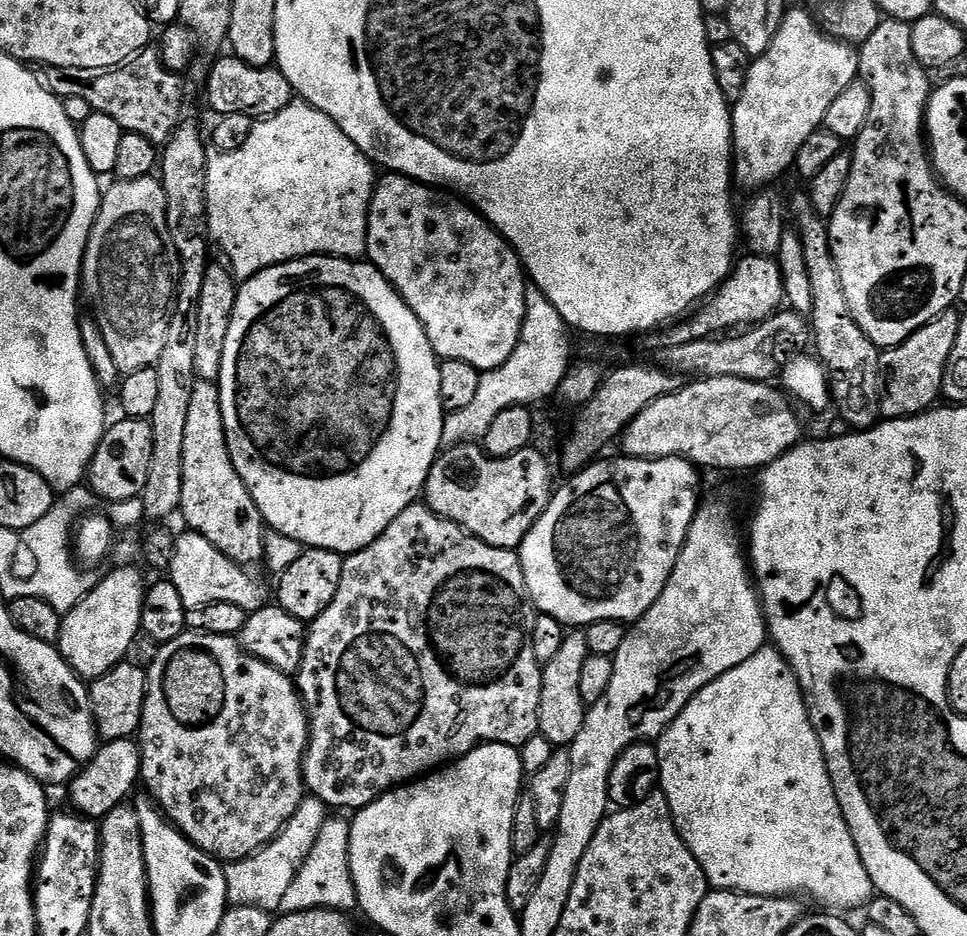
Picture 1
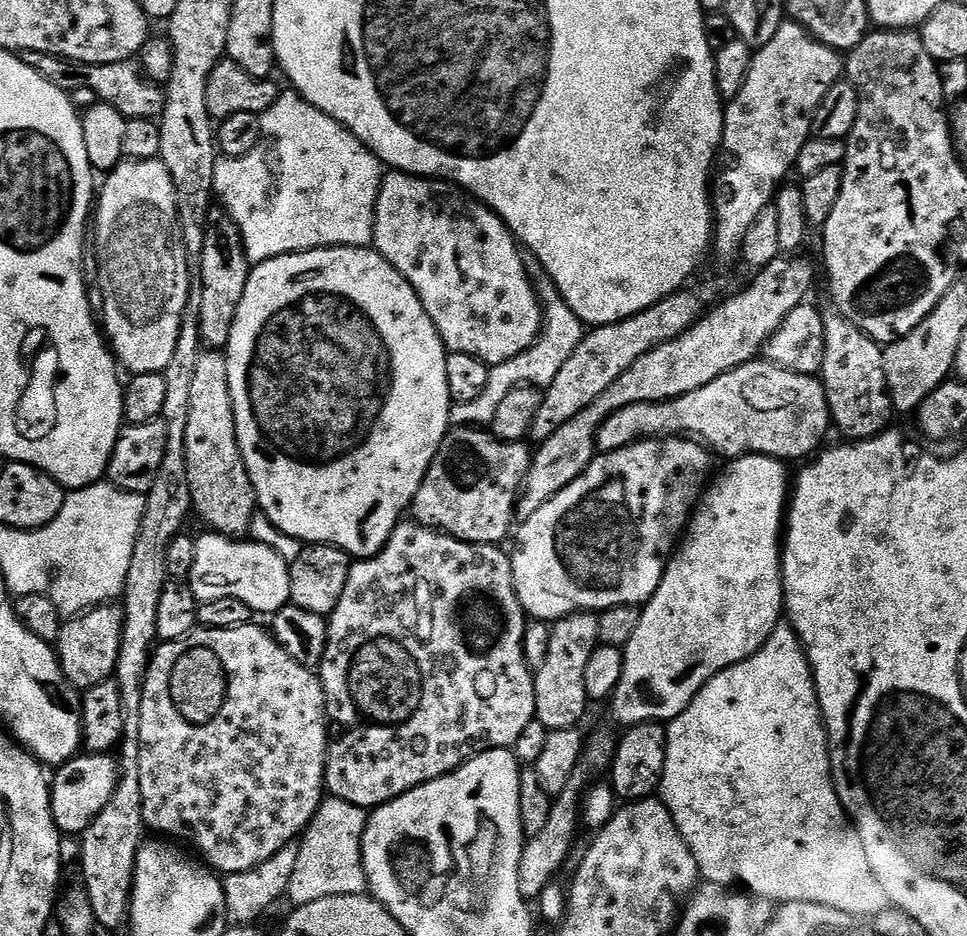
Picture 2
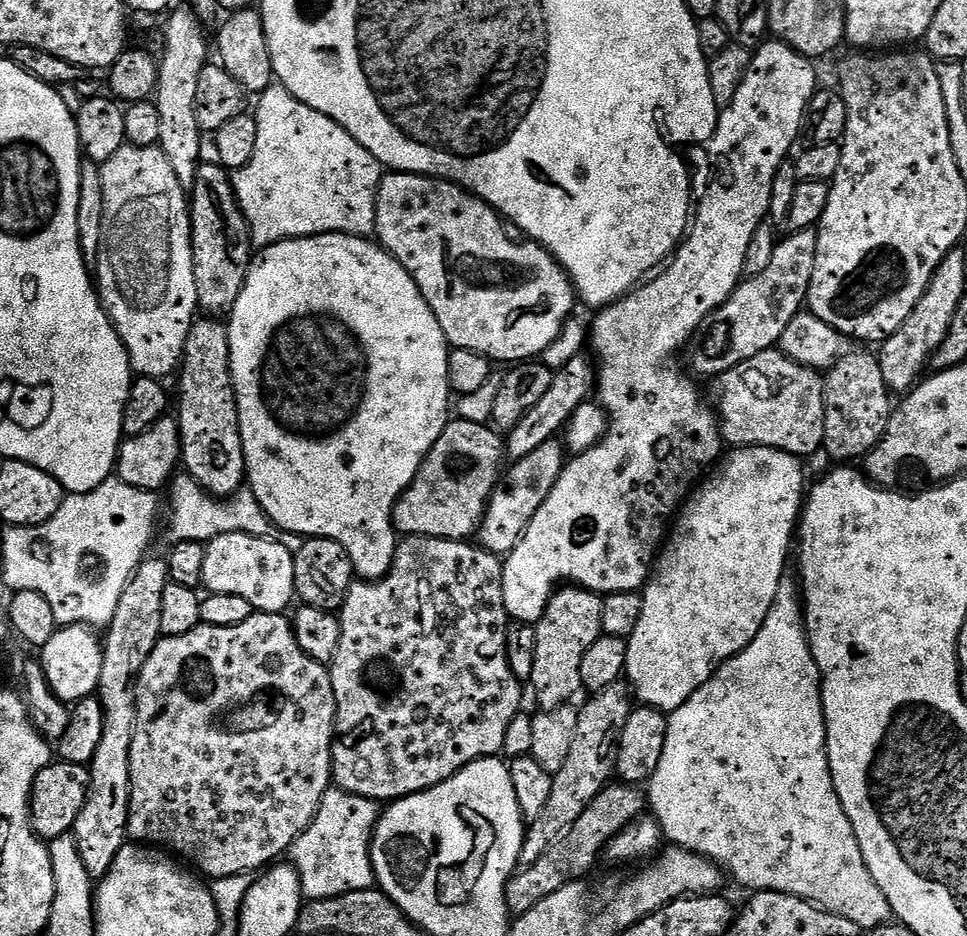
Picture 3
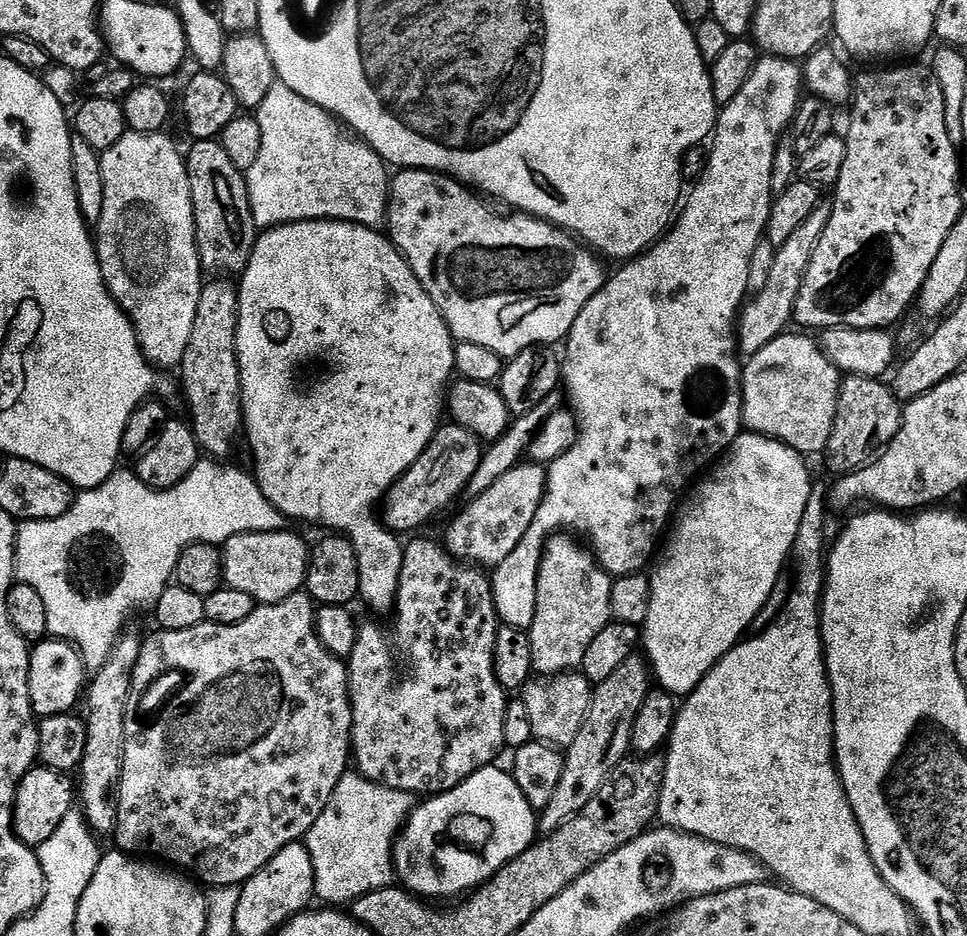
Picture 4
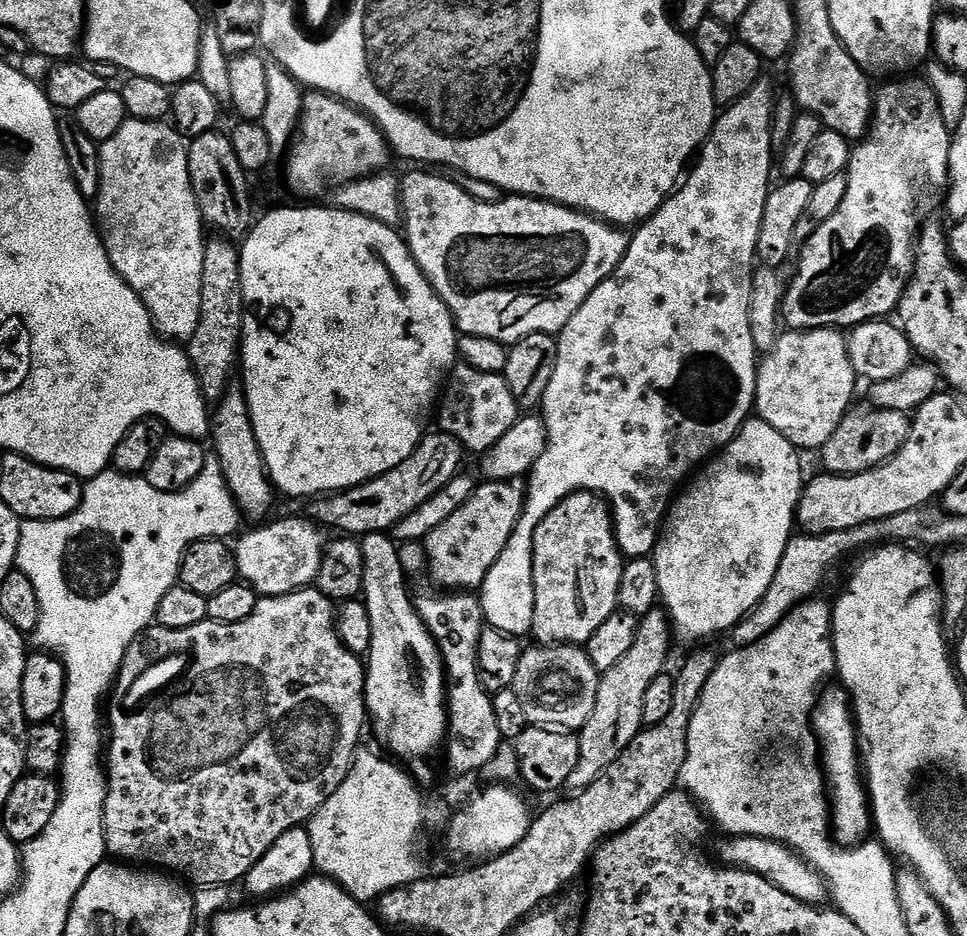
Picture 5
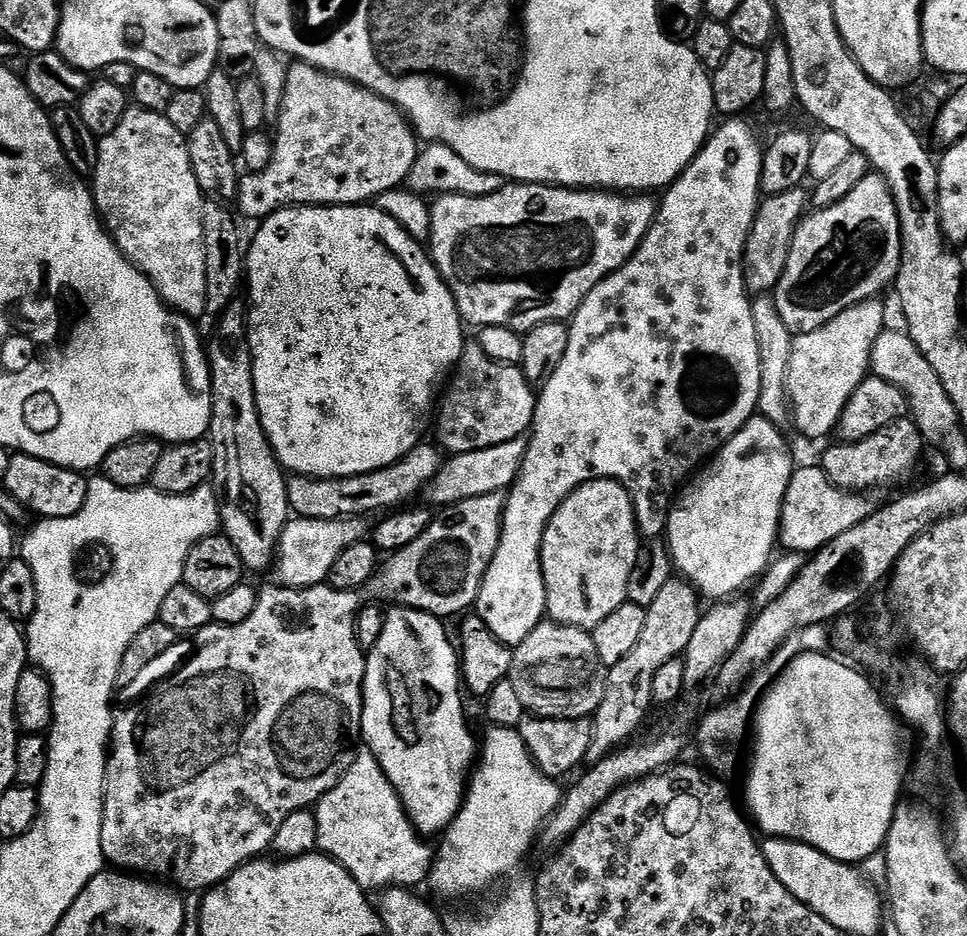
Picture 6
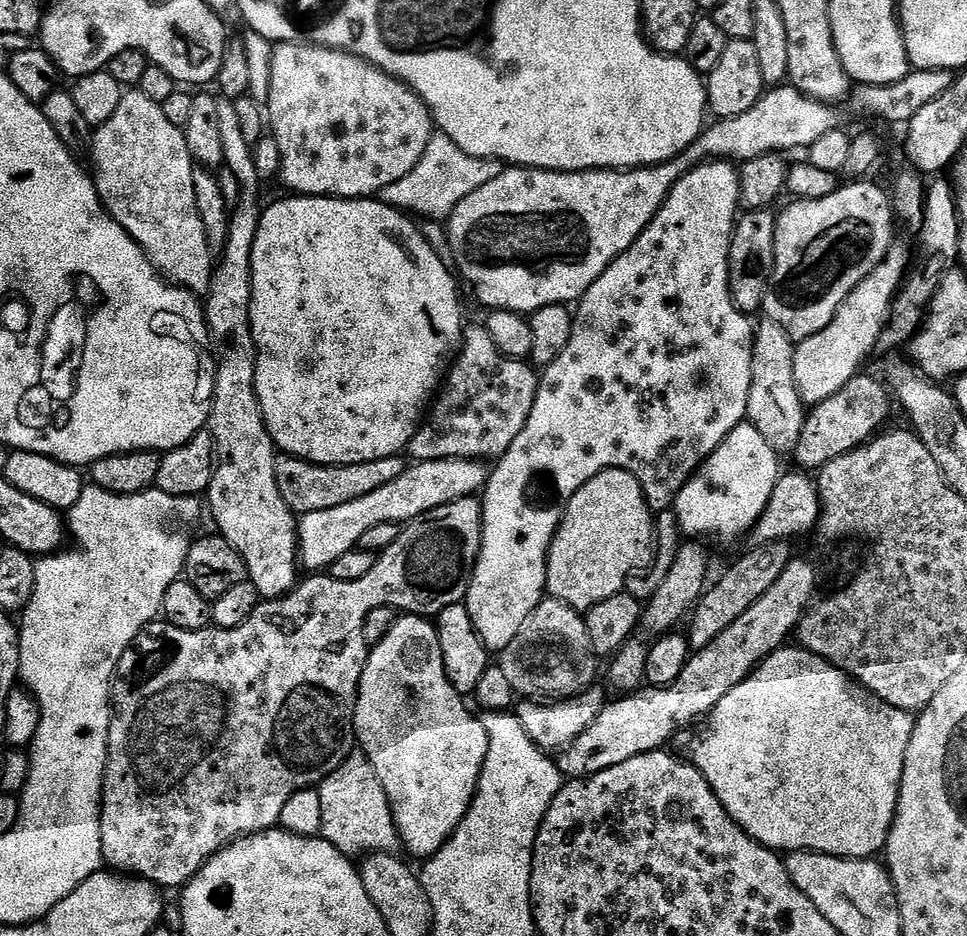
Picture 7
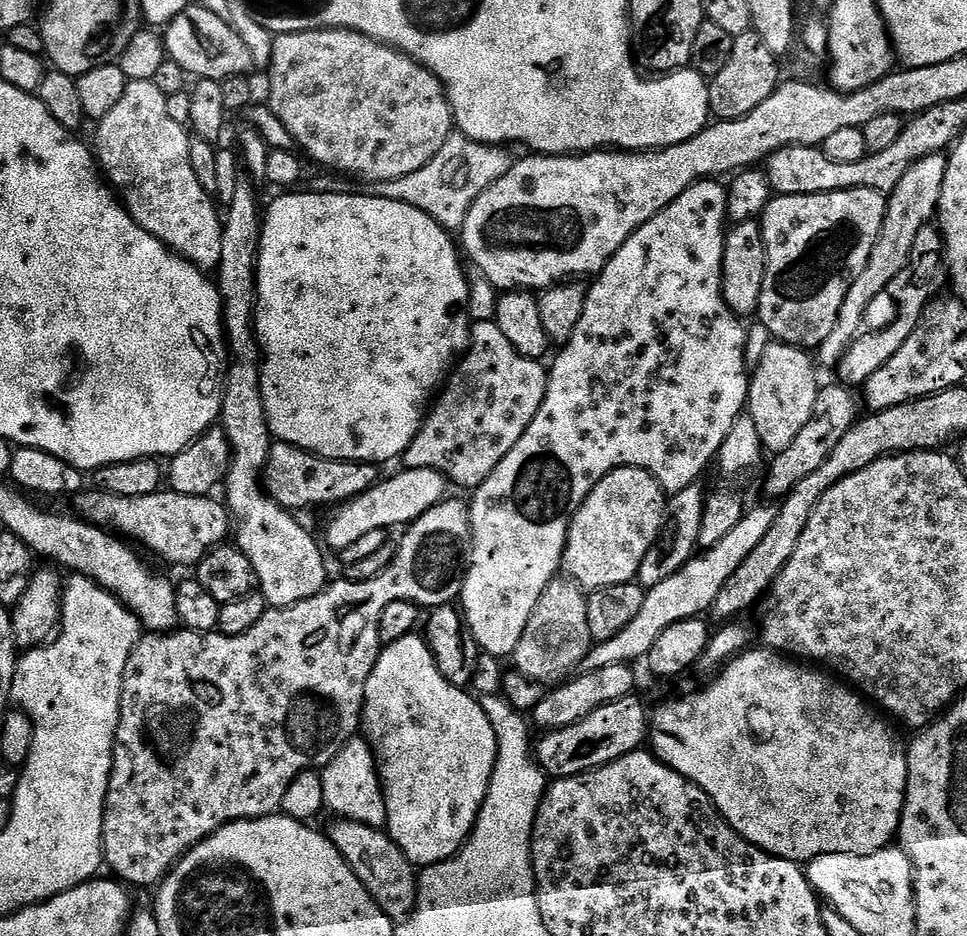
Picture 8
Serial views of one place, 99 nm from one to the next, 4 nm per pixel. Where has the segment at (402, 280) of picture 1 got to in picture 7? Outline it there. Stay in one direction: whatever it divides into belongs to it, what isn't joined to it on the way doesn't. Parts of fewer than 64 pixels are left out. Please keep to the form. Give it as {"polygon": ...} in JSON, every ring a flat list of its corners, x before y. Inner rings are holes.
{"polygon":[[776,86,771,90,765,91,759,102,754,106,750,106,750,110,746,110,746,114,738,114,734,118,726,118,725,120,717,119,716,124,709,123,701,132,700,136,693,144,688,147,685,152,681,152,674,160,667,160,665,164,651,164,649,168,625,168,617,170,614,168,591,168,588,172,559,172,550,168,522,168,519,166,508,166,498,178,494,178,492,182,487,182,481,189,474,191,469,197,463,198,452,214,446,220,446,231,448,234,448,243,452,245,454,253,454,264,458,269,459,275,468,279,470,287,476,291,476,296,485,304,488,310,506,310,507,312,518,312,521,314,531,314,542,310,546,306,554,306,555,304,571,305,573,302,579,301,590,290,590,286,594,286,594,282,598,282,598,278,607,270,614,261,616,261,623,252,633,244,642,234,642,230,646,230,646,226,658,214,658,210,666,202,666,198,670,194,670,190,676,185,687,172,693,168,700,167,701,164,711,160,727,160,729,162,743,162,750,158,758,158,762,154,770,154,778,152,788,154,791,148,801,148,807,150,811,148,814,142,818,142,818,138,822,138,822,134,830,134,830,130,841,127,840,112,831,103,823,100,816,100,813,96,808,96,805,92,791,86]]}

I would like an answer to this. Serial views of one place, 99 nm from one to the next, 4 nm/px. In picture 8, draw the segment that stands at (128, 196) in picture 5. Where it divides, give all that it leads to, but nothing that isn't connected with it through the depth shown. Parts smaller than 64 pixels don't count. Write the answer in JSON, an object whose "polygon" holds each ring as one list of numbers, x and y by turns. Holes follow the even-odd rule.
{"polygon":[[132,81,126,86,126,94,95,125,96,144,94,155,106,177,107,183,118,190,119,199,128,213,154,238,158,238,173,253,183,256,201,270,219,269,222,258,222,234,224,226,221,213,216,213,218,204,207,190,198,182,194,174,194,166,190,166,190,136,185,125,174,122,170,118,170,109,166,102,168,96,158,90,154,81]]}

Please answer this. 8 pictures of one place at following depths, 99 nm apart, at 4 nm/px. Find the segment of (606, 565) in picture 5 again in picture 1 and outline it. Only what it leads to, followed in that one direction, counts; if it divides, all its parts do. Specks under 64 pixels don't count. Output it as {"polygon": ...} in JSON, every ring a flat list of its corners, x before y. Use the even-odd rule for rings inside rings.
{"polygon":[[572,630,565,635,558,654,554,654,554,658,543,665,542,694,536,717,540,723,539,735,545,736,553,746,571,746,574,738,578,738,578,730,582,730,586,705,582,702,578,686,581,684,582,662,586,662,588,655,590,653,583,631]]}

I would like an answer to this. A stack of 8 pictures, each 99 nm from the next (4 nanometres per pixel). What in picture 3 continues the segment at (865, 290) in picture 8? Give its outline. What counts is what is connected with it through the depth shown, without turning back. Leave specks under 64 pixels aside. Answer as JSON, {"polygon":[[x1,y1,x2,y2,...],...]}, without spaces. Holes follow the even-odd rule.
{"polygon":[[779,350,771,352,763,352,754,358,750,358,746,362,742,362,732,372,726,372,719,377,718,384,720,384,720,408,718,404,718,419,720,421,720,431,727,443,732,446,755,446,757,448,777,448,783,452,789,452,792,456,799,456,807,458,813,456,815,452,823,445,824,442,824,382,819,371,813,370,799,364,785,356]]}

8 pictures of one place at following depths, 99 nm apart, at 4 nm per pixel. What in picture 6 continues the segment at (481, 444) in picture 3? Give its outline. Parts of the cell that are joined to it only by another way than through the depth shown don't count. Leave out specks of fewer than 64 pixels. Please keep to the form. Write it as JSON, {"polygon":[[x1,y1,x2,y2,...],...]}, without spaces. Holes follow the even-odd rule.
{"polygon":[[421,442,398,462,382,470,374,470,346,478,314,478,313,476,287,477,288,507,297,517,305,520,342,520,368,518,371,512,396,510,412,495,421,493,436,476,442,463,442,452,435,443],[383,508,388,508,384,509]]}

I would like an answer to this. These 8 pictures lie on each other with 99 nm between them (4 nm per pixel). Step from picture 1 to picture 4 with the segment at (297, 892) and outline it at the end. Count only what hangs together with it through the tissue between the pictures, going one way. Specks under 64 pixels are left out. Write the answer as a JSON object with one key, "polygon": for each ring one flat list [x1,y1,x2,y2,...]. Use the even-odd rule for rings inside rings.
{"polygon":[[355,770,345,772,306,837,316,879,315,899,325,900,328,906,348,906,362,894,389,887,394,880,392,846,413,807,413,793,375,784]]}

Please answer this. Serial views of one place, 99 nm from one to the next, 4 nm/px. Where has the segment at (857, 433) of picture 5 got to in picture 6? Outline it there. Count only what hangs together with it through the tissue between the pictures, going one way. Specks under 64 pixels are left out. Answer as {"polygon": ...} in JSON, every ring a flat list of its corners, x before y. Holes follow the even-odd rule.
{"polygon":[[910,418,890,422,890,426,878,430,878,434,870,434,870,438,836,442,833,448,825,450,822,467,830,483,846,492,868,494,873,491,871,488,888,488,906,479,924,452,923,439,920,427]]}

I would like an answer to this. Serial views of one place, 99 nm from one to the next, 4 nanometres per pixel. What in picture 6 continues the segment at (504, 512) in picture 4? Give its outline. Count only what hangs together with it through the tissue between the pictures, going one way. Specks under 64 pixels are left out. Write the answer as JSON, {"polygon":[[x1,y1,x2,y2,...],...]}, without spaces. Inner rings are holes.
{"polygon":[[504,492,482,494,478,498,466,498,445,507,441,516,440,513,433,515,430,526,426,526,426,530,422,530,422,534,418,534,418,538,414,538,410,546,402,546,402,550,391,553,379,565,376,575,372,577,371,591,376,591,381,596,381,601,389,600,389,605,413,608,419,612,428,612,432,616,449,618,448,616,459,617,467,613,475,605,486,570,498,550,505,499]]}

